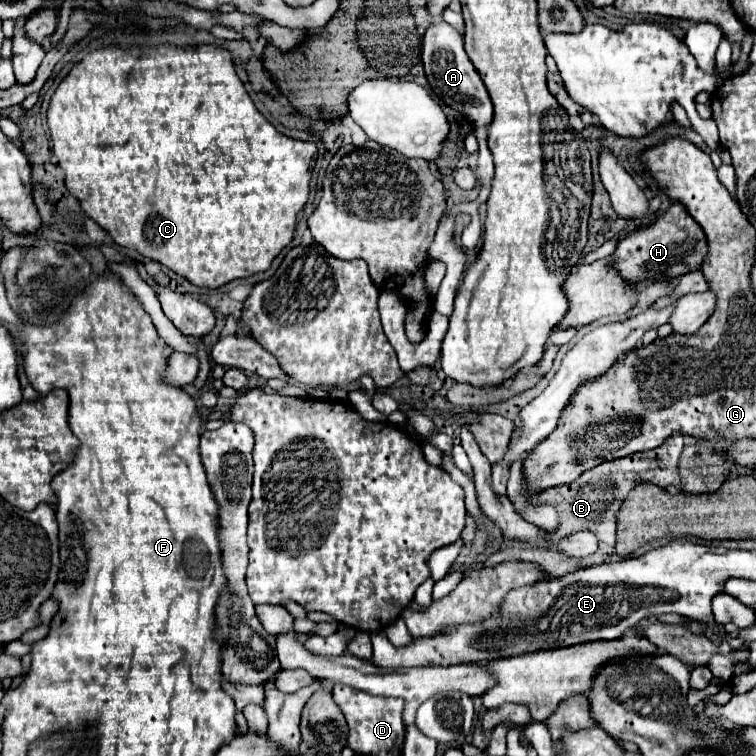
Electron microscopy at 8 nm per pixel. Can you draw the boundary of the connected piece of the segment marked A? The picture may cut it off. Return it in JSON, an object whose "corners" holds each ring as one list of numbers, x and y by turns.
{"corners":[[439,21,425,31,421,59,423,59,425,75,431,89,445,105,463,113,475,127,487,127,491,123,493,105,491,105,489,93,463,49,463,37,451,25,447,25,445,21]]}

